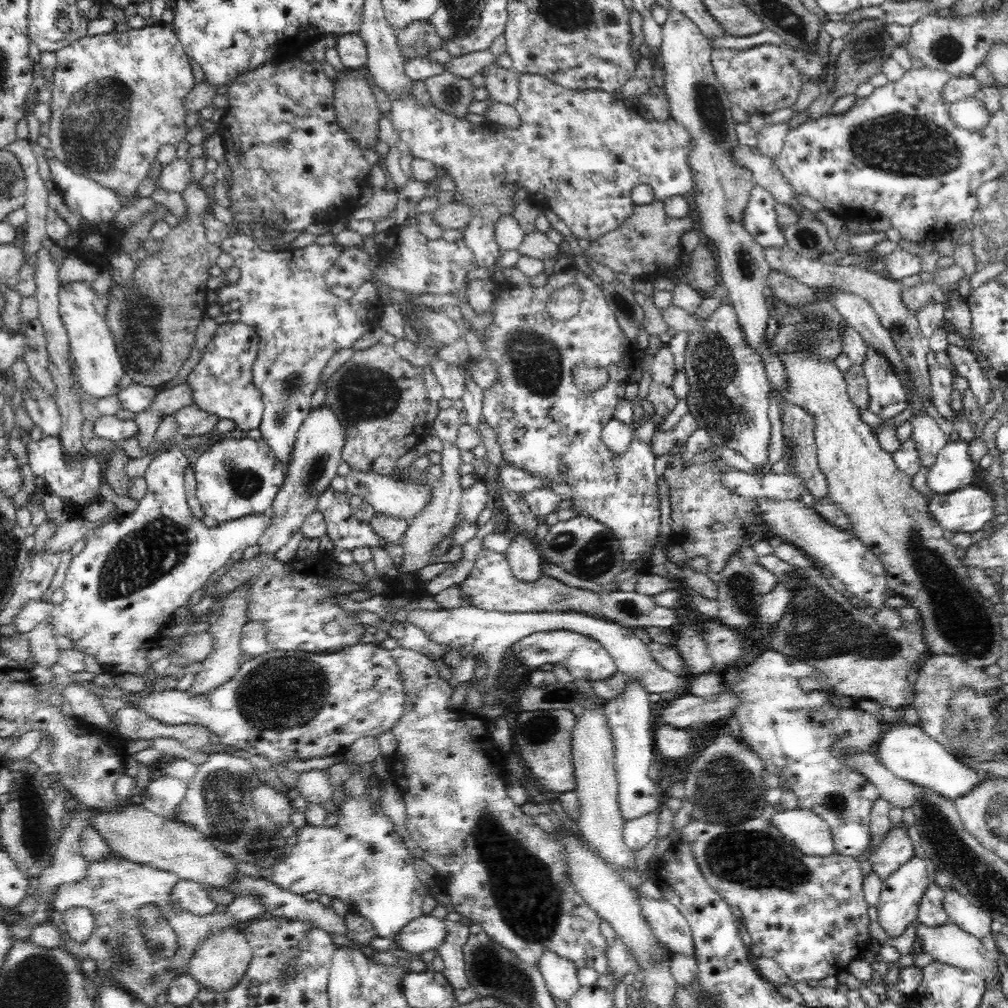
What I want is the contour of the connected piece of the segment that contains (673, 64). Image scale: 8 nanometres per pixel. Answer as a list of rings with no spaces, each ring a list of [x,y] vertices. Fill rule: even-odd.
[[[672,8],[668,11],[665,23],[660,26],[660,31],[662,60],[665,65],[664,92],[667,95],[671,117],[691,135],[688,163],[695,178],[694,202],[698,204],[696,206],[698,224],[706,238],[712,240],[714,248],[718,250],[717,261],[722,272],[720,279],[734,303],[738,324],[746,333],[749,347],[756,348],[757,355],[761,356],[771,388],[778,390],[784,400],[780,402],[782,407],[788,403],[784,395],[787,386],[786,367],[783,366],[778,353],[772,352],[770,345],[766,343],[766,330],[770,318],[768,311],[771,304],[769,299],[764,297],[764,288],[770,265],[765,259],[762,246],[745,231],[742,220],[746,204],[757,182],[749,168],[733,159],[733,148],[740,143],[732,118],[733,105],[727,98],[724,86],[715,76],[711,64],[713,47],[708,40],[709,37],[696,26],[696,23],[679,10]]]

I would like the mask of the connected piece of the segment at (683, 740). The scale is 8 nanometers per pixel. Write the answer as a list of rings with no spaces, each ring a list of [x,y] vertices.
[[[654,721],[655,748],[662,756],[682,758],[692,750],[692,735],[684,728],[676,728],[665,722]]]

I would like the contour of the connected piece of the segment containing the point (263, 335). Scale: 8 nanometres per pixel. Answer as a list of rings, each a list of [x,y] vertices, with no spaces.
[[[248,235],[229,236],[221,242],[221,247],[222,252],[233,257],[233,264],[240,269],[240,278],[236,284],[225,284],[218,290],[216,303],[223,306],[231,300],[240,300],[239,320],[250,326],[259,337],[258,356],[252,370],[252,382],[260,391],[264,405],[258,429],[261,438],[270,446],[286,473],[298,431],[312,408],[312,396],[318,390],[322,370],[338,350],[352,347],[366,332],[372,330],[376,323],[374,302],[377,290],[371,281],[366,280],[349,299],[338,298],[330,292],[328,284],[325,283],[325,274],[341,255],[341,246],[336,243],[326,245],[313,243],[300,248],[300,266],[296,264],[292,251],[264,251]]]

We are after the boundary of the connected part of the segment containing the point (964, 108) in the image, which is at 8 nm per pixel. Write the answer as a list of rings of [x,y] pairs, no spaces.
[[[974,97],[951,104],[950,113],[955,126],[969,132],[982,130],[991,118],[985,105]]]

